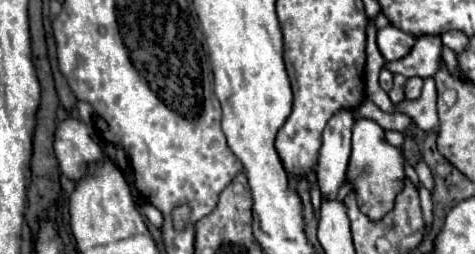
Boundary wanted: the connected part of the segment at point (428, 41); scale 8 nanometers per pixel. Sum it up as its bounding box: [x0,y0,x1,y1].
[385,36,441,78]

